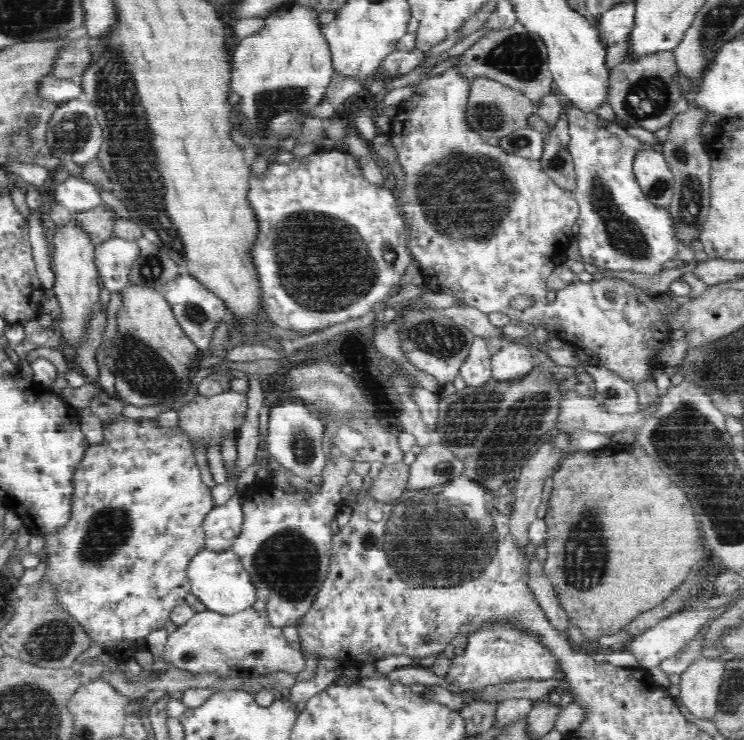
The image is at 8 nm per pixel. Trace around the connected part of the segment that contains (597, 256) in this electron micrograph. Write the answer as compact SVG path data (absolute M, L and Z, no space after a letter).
M574 104L564 110L564 116L568 117L571 138L569 151L573 158L577 177L574 196L579 203L578 248L580 255L582 255L582 263L591 264L598 267L599 270L612 270L612 272L626 270L626 272L648 275L664 272L664 263L676 260L681 240L676 235L677 231L669 207L662 208L652 205L643 195L633 173L633 160L636 153L642 149L658 146L646 146L640 143L640 140L636 137L629 135L626 128L620 127L618 123L601 119L594 111L584 113Z

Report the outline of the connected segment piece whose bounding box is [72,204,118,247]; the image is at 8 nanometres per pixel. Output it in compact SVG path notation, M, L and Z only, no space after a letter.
M106 204L85 212L78 212L72 216L72 219L76 219L76 223L80 223L80 227L84 228L87 237L96 247L115 236L114 224L118 218L112 208Z

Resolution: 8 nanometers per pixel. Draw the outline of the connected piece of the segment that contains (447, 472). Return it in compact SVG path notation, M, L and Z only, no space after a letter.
M439 442L422 448L416 461L410 465L407 489L420 490L428 486L438 486L462 477L464 462L456 458L450 449Z

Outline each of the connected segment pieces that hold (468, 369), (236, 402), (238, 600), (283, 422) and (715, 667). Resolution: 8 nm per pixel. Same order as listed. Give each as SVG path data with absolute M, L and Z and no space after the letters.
M476 336L473 338L470 352L458 372L467 386L482 386L493 378L491 371L492 355L488 350L485 337Z
M225 390L220 394L212 396L204 396L197 394L184 408L179 408L178 419L180 419L180 432L184 432L185 436L190 436L194 442L220 442L224 436L232 436L238 432L238 428L246 418L248 408L247 394Z
M200 550L188 564L186 570L191 593L203 602L207 609L212 609L224 615L246 610L254 606L258 600L256 587L252 584L250 575L245 572L239 556L231 550Z
M274 401L269 410L267 449L281 469L288 468L293 476L310 480L312 476L320 476L327 465L327 453L324 448L324 423L312 418L312 411L303 402Z
M728 657L701 658L681 674L677 686L680 701L690 713L702 720L711 720L716 715L720 687L727 669Z

